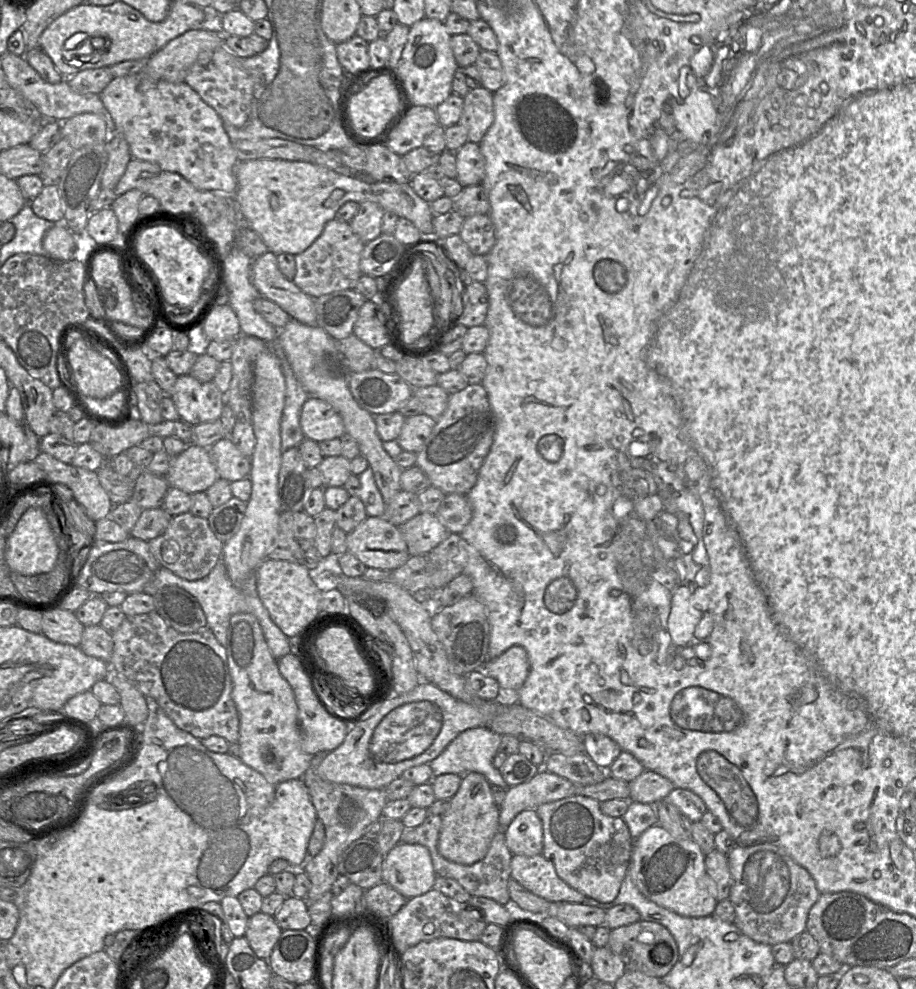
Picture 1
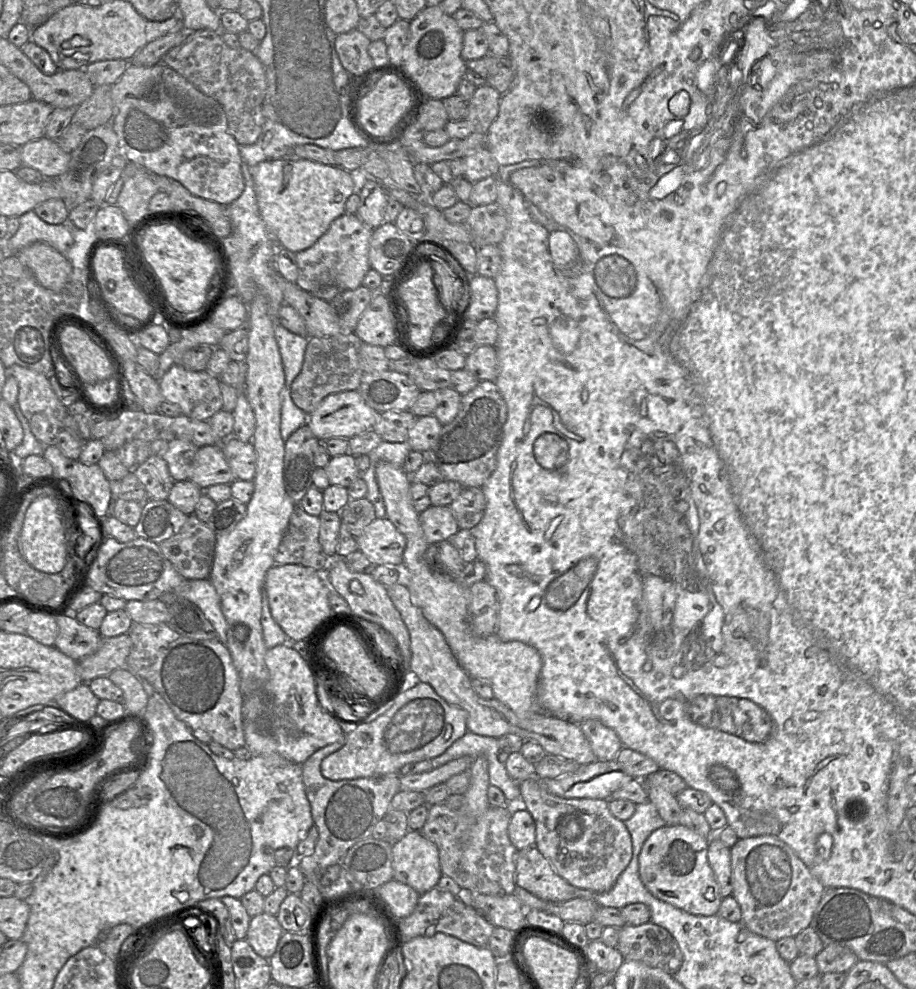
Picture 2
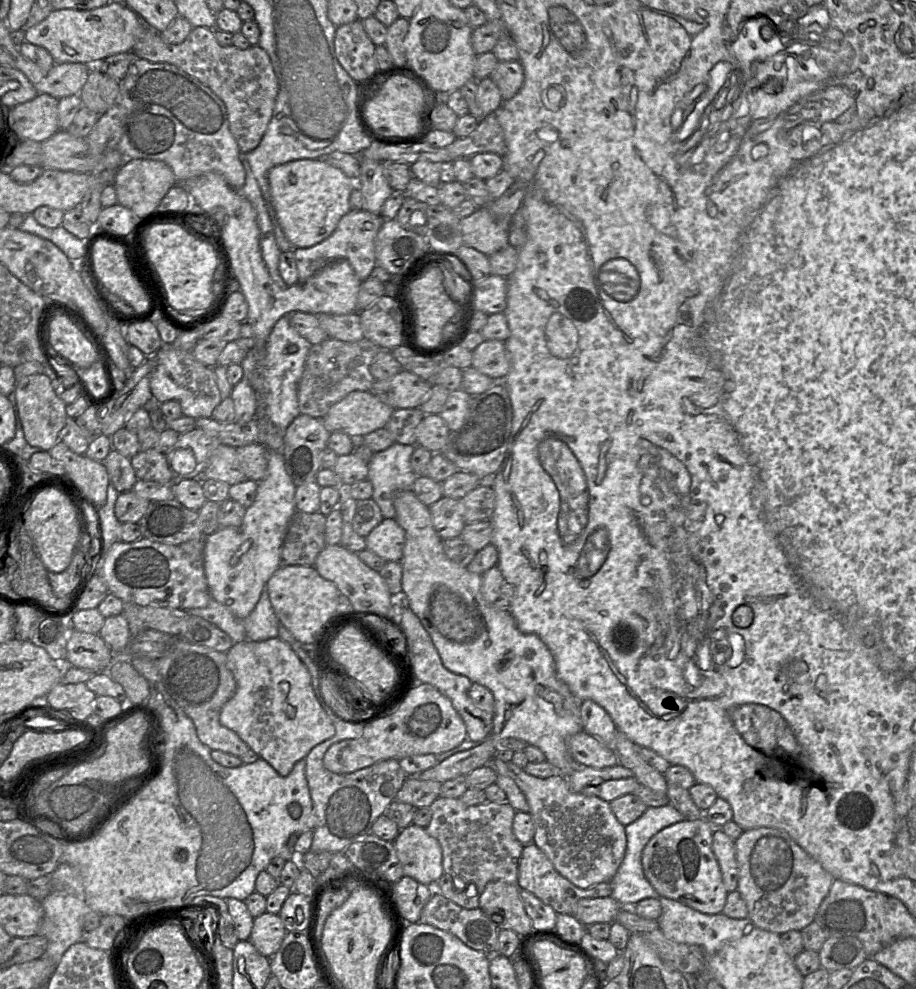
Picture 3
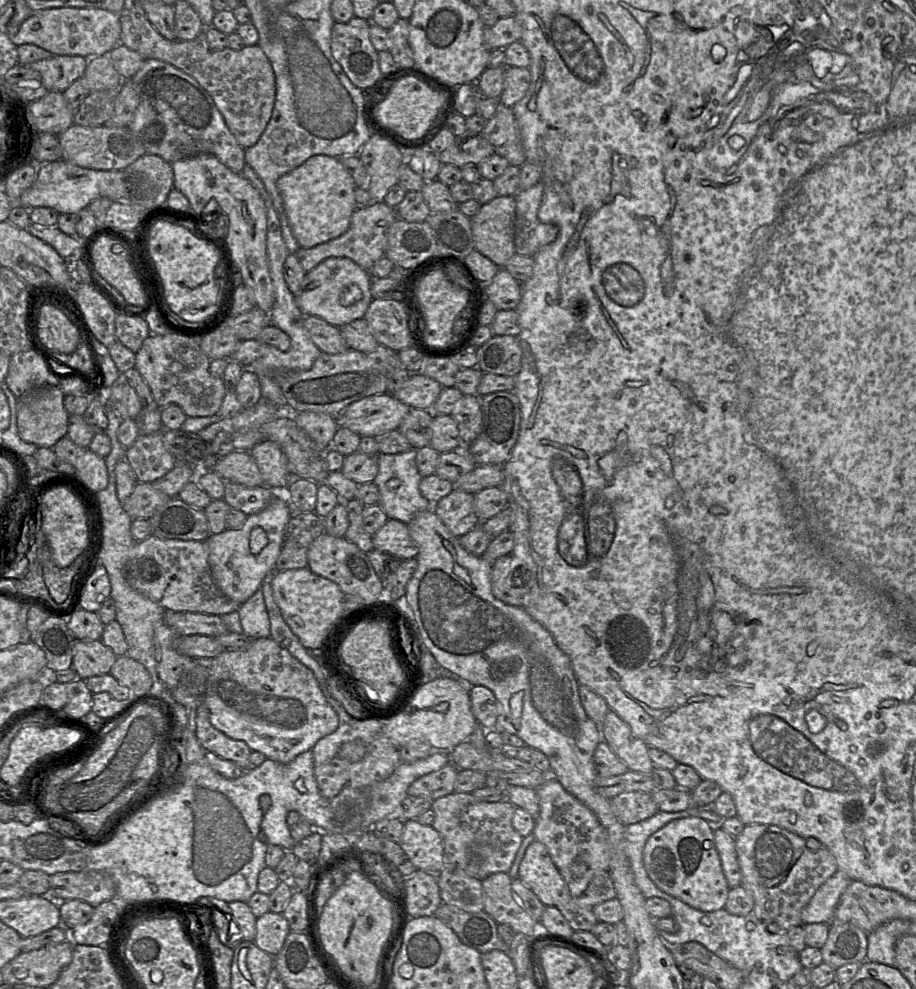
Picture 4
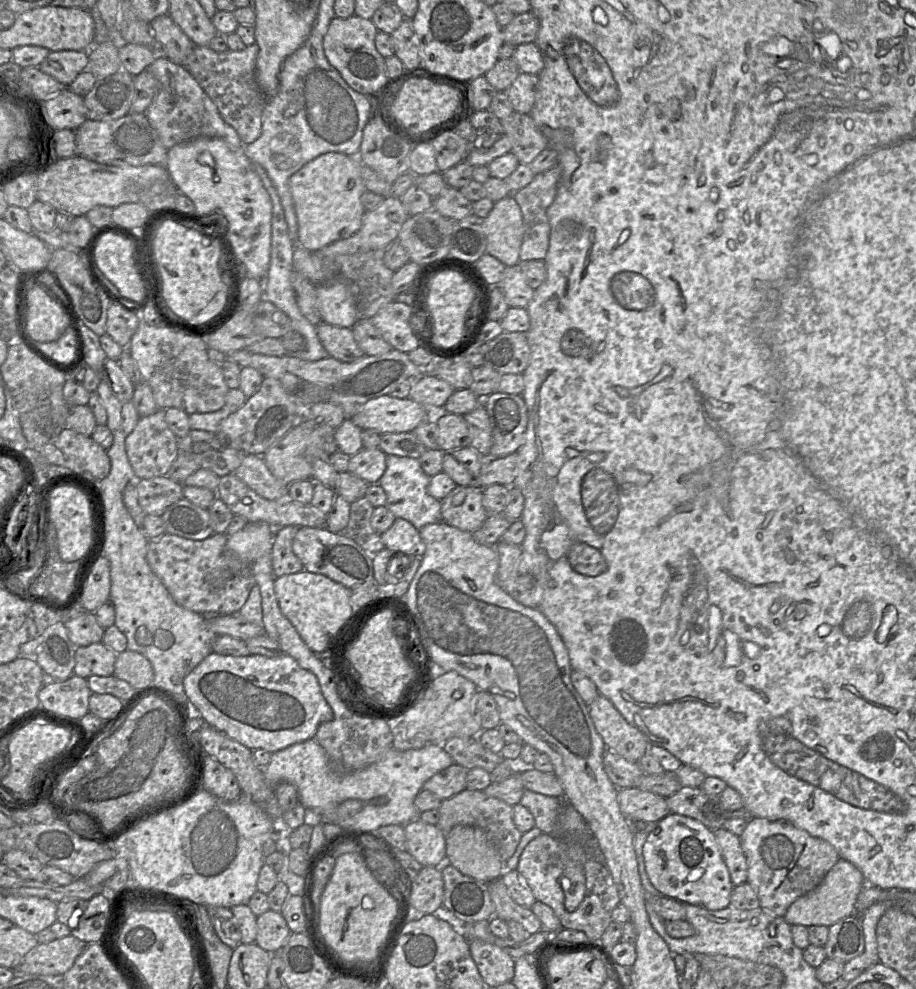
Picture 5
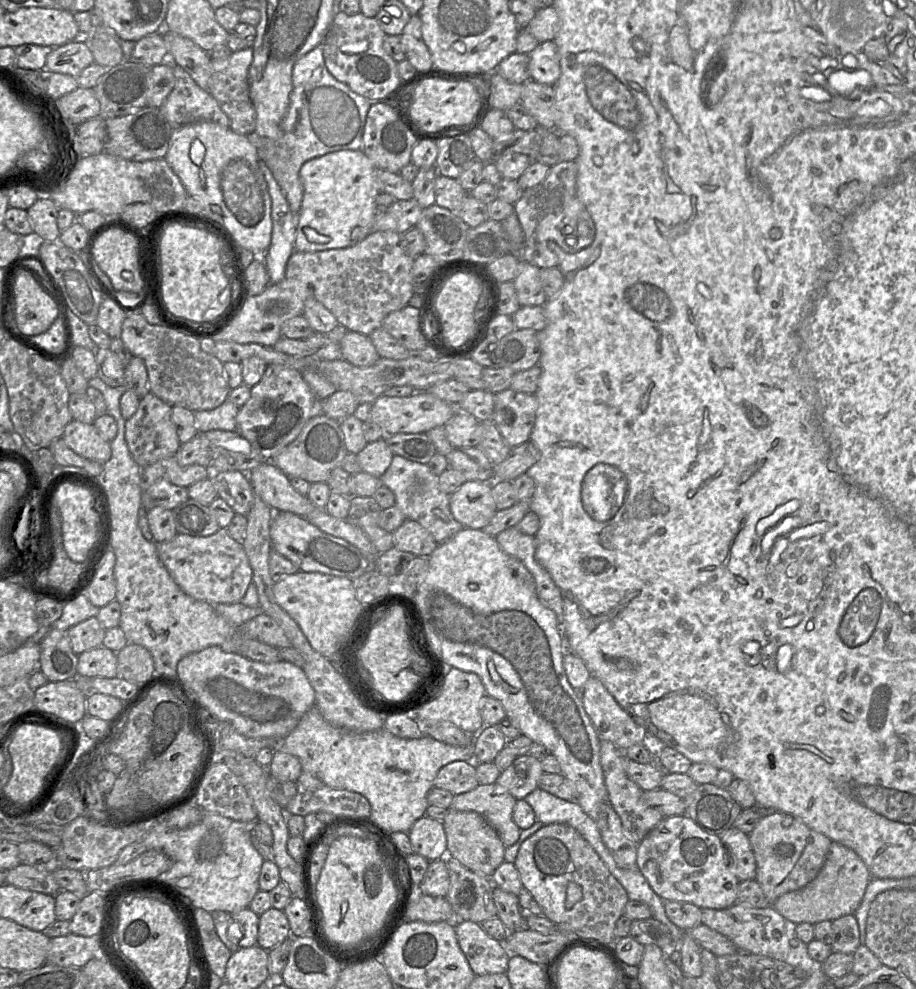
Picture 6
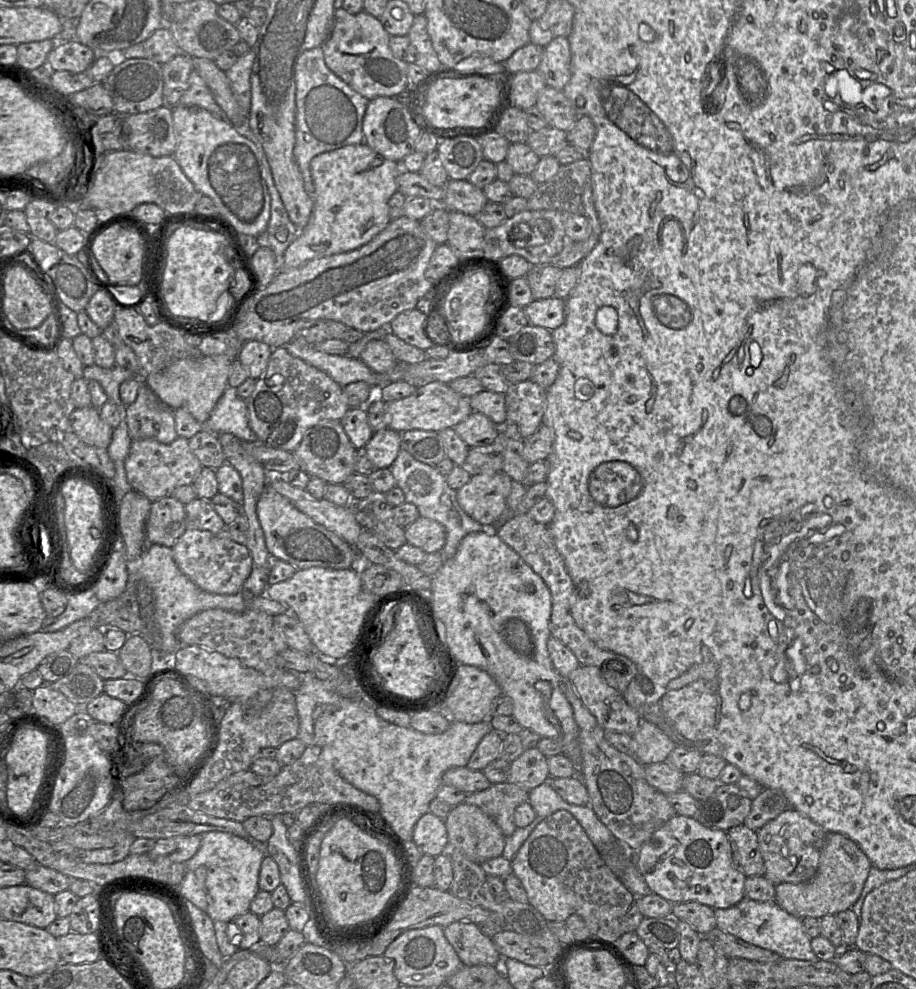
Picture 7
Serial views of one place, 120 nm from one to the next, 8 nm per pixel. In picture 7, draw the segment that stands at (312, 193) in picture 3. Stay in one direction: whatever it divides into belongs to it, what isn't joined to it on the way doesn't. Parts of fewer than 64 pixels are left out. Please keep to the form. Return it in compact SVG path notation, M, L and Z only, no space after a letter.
M366 143L346 145L338 149L320 153L313 157L310 161L310 172L314 184L313 211L307 225L301 231L298 231L297 237L287 247L284 255L279 260L279 271L288 271L312 259L348 252L368 243L374 236L380 233L391 221L388 210L388 201L390 197L397 191L396 177L401 170L403 170L401 169L401 162L395 162L384 158L373 149L371 149Z

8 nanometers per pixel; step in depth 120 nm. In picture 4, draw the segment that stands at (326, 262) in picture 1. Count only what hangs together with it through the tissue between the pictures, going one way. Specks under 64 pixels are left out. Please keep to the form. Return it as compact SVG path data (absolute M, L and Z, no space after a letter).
M384 201L372 202L368 207L353 212L350 225L342 235L311 248L300 247L295 255L305 272L311 271L329 257L347 257L369 271L375 262L385 255L388 230L397 218L395 208Z

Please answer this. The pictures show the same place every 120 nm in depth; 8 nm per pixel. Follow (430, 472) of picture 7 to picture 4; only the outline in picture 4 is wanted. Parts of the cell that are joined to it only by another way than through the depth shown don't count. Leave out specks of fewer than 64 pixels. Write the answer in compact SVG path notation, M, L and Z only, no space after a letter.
M416 450L397 454L378 453L377 460L379 471L374 479L374 483L379 489L378 505L383 509L389 518L400 520L408 524L419 512L433 509L433 504L422 496L419 484L422 476L416 466Z

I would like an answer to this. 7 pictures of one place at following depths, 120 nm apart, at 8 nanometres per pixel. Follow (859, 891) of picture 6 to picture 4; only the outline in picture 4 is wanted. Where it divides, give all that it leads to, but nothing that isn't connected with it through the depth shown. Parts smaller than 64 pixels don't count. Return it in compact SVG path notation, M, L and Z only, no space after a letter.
M841 870L836 871L826 880L803 908L801 913L803 925L811 923L830 924L840 896L851 881L853 880Z

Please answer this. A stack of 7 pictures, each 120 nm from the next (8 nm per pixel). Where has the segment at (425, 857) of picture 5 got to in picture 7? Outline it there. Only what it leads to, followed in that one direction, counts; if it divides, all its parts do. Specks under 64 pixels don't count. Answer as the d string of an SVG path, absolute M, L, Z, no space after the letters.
M428 811L416 822L412 841L423 854L436 857L446 852L449 838L445 820Z

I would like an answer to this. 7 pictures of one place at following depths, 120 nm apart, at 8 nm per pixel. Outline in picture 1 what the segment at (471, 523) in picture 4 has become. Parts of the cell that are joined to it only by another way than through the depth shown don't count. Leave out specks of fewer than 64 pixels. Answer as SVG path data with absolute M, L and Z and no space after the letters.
M419 513L399 528L410 556L428 554L450 534L437 515L431 513Z

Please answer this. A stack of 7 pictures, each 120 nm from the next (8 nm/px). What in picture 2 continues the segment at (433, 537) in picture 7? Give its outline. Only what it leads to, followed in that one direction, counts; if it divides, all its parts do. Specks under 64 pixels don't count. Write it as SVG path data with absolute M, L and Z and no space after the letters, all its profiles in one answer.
M376 518L356 538L358 550L376 565L401 567L406 538L388 518Z

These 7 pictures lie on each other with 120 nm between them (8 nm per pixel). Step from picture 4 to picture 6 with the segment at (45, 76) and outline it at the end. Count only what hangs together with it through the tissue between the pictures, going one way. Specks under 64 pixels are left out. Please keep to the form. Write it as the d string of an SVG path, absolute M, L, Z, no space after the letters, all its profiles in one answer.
M72 41L54 48L47 56L44 68L78 77L92 63L94 63L94 58L89 43Z

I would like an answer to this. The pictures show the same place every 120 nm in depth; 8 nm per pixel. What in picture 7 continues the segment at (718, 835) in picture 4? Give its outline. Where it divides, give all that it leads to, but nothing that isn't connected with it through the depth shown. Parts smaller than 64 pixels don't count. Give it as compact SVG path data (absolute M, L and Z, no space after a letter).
M744 824L726 831L735 848L735 862L746 877L764 876L764 860L761 854L757 831Z

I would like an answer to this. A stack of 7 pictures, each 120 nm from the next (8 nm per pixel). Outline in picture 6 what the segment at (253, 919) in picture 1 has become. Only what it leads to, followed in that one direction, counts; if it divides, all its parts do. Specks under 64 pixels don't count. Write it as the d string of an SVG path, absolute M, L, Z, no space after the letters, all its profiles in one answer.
M271 907L259 916L257 944L263 949L269 951L291 936L284 910Z

